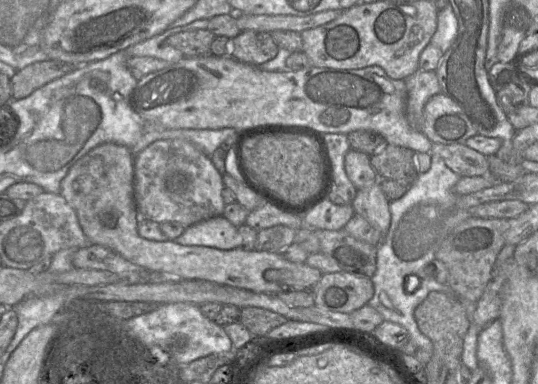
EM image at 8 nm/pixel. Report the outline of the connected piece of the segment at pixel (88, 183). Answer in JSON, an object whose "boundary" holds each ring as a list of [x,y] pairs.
{"boundary":[[[103,143],[77,160],[61,181],[60,194],[75,210],[81,228],[92,244],[103,245],[129,262],[157,273],[172,273],[183,280],[205,280],[256,293],[277,294],[286,287],[313,288],[322,277],[321,271],[306,263],[294,263],[281,253],[245,251],[242,249],[219,250],[206,246],[181,245],[174,241],[153,241],[138,234],[139,212],[134,192],[135,156],[129,148],[116,143]]]}

